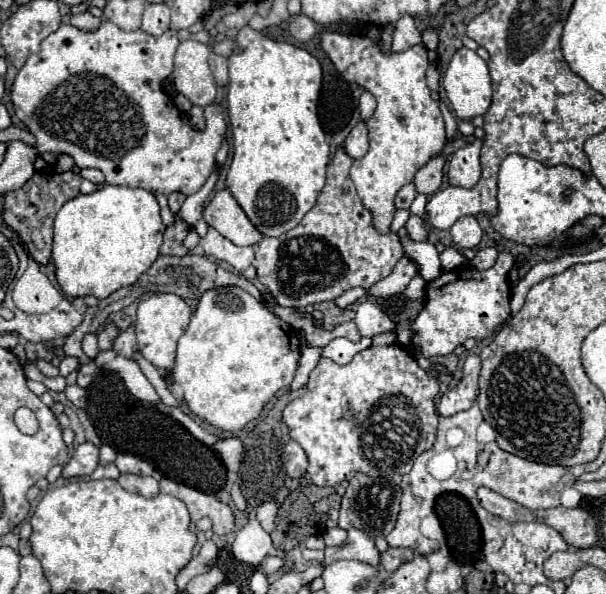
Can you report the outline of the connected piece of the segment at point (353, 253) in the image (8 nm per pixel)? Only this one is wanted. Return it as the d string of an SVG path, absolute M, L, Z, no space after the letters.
M338 147L334 161L328 165L326 185L320 191L316 205L304 215L302 223L276 239L264 237L256 245L254 267L258 271L258 283L262 283L268 289L268 293L274 297L274 301L282 307L306 307L322 301L332 301L352 287L370 289L380 279L388 277L396 261L402 257L402 245L396 233L380 235L372 225L372 215L360 201L354 183L350 179L350 165L352 165L352 157L348 157L344 149Z

